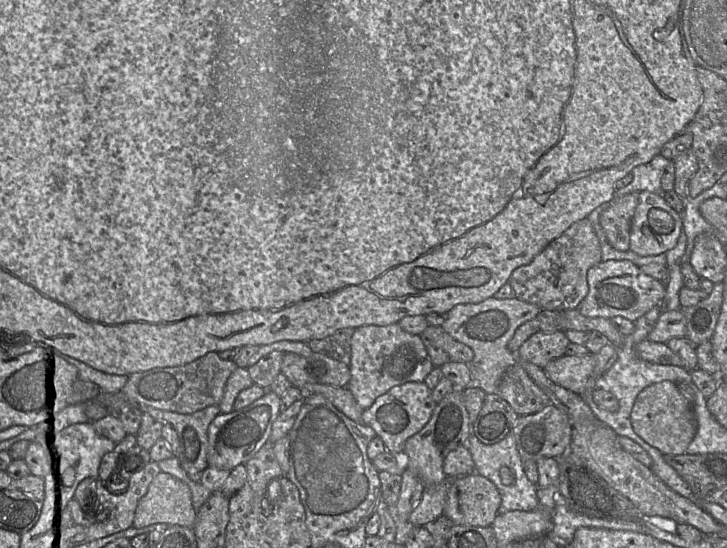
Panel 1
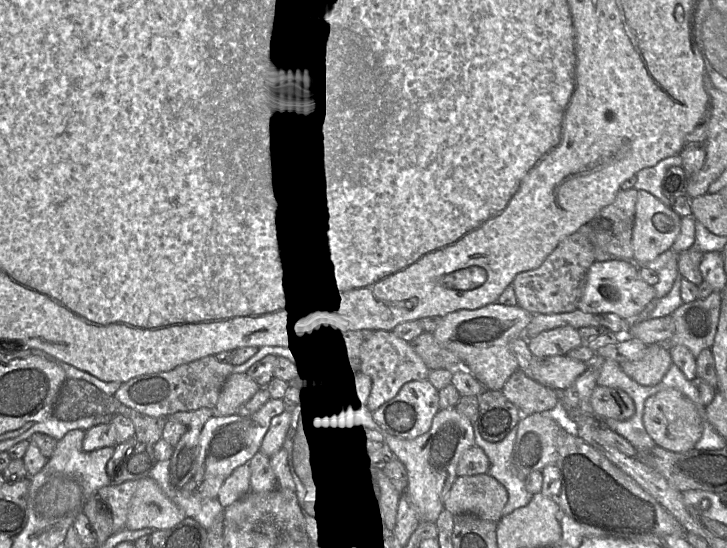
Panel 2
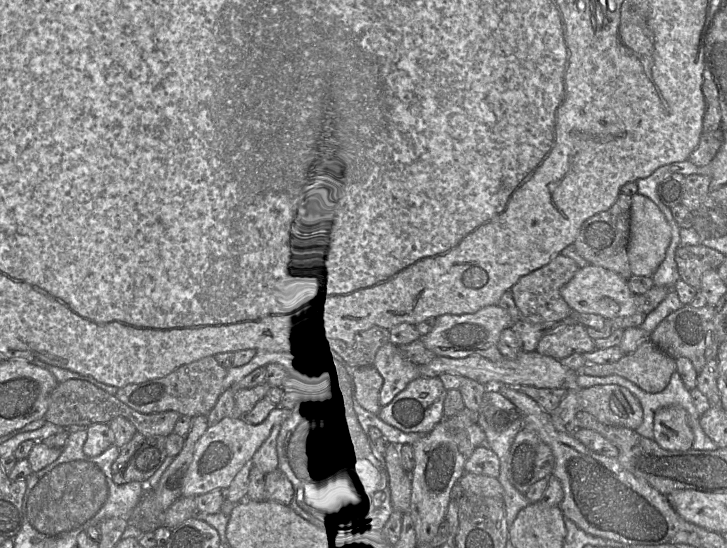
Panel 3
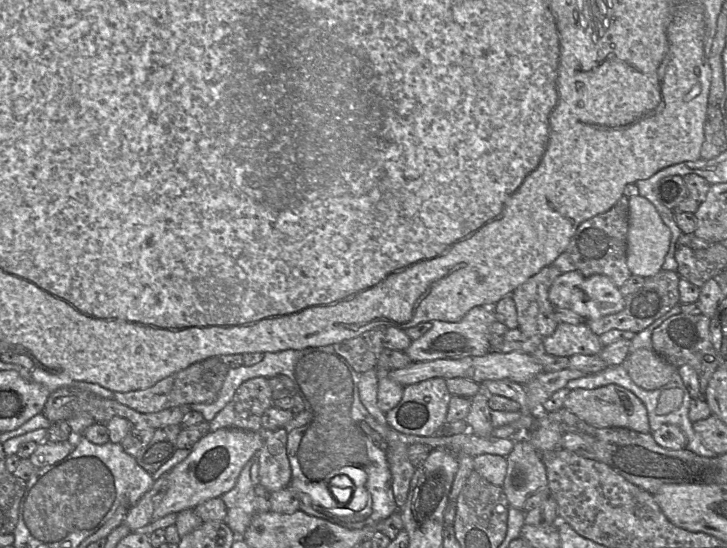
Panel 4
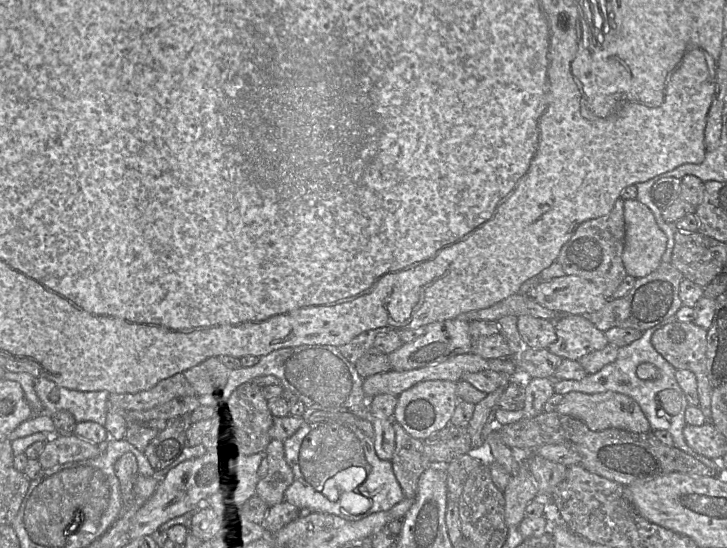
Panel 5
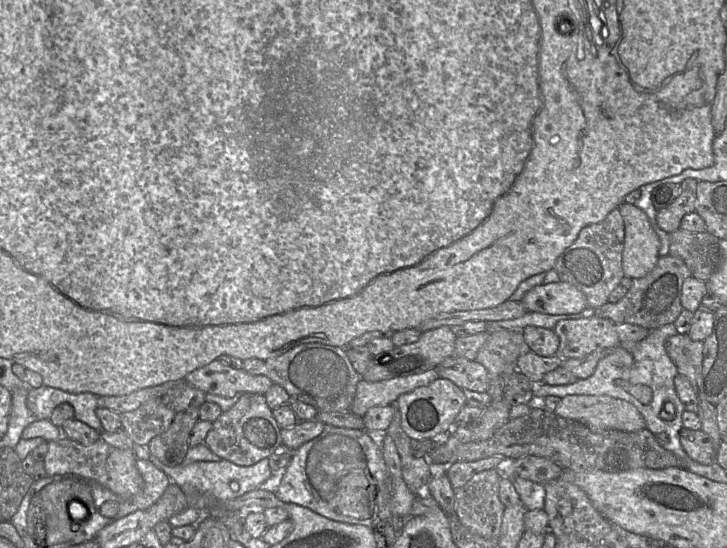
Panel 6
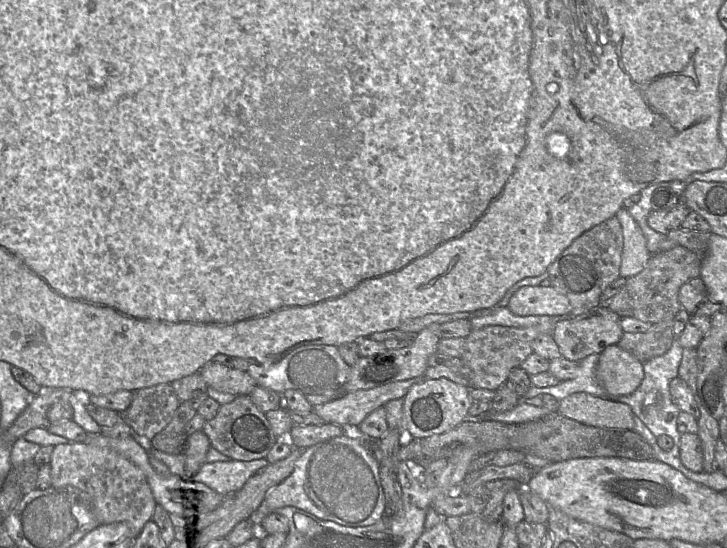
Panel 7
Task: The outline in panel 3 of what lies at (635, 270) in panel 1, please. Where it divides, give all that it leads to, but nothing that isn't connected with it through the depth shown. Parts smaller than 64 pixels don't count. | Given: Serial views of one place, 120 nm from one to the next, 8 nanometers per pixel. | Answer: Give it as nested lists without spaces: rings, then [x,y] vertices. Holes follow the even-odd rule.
[[[591,264],[579,267],[574,277],[561,289],[561,296],[572,311],[598,314],[605,319],[626,317],[636,310],[636,295],[630,291],[627,280],[611,270]]]

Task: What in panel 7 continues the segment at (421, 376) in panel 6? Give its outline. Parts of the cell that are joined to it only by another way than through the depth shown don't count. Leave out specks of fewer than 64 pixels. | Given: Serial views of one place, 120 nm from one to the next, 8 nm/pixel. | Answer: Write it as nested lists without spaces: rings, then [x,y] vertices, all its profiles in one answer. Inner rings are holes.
[[[424,377],[409,379],[368,390],[356,390],[343,394],[330,402],[314,406],[313,412],[325,423],[359,426],[372,411],[384,407],[391,400],[404,398],[414,384],[424,379]]]

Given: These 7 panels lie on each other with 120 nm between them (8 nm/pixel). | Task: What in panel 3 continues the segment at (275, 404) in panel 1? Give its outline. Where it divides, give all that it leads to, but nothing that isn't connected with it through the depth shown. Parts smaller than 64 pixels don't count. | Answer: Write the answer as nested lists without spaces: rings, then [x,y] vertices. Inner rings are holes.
[[[278,406],[260,424],[249,423],[243,417],[234,415],[210,425],[196,443],[192,462],[181,482],[182,497],[196,497],[215,489],[225,491],[242,467],[252,462],[254,455],[270,436],[272,428],[283,424],[293,413],[287,407]]]

